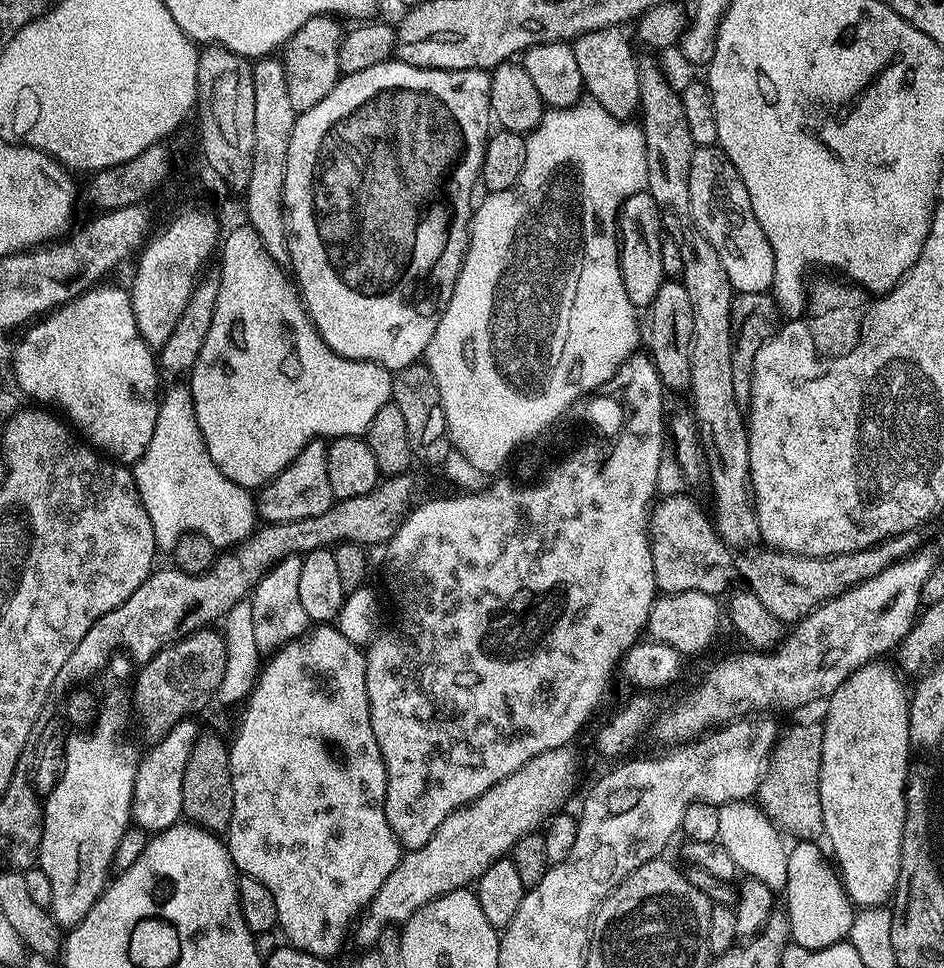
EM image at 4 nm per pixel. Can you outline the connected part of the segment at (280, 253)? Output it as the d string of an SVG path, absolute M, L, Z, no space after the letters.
M260 58L252 64L254 78L254 166L250 166L250 186L242 194L248 211L247 223L256 231L266 248L266 254L279 266L291 265L288 249L288 221L284 211L286 158L290 154L290 134L298 113L290 106L286 90L286 70L283 59Z

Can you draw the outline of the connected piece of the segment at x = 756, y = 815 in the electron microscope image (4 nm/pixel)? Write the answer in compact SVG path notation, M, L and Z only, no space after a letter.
M732 801L723 804L719 807L718 816L719 828L719 843L723 845L730 858L733 858L737 869L752 877L755 880L760 880L766 885L770 886L773 892L783 891L787 884L787 870L788 870L788 854L789 847L785 845L781 831L775 824L765 815L762 808L758 807L755 803L749 801Z

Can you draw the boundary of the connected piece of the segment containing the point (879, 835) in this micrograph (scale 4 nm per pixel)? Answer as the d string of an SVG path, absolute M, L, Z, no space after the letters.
M873 662L862 666L834 694L828 697L826 707L828 707L828 717L822 720L824 725L824 737L822 738L822 762L820 763L820 797L822 798L822 818L824 819L824 836L832 843L831 855L834 857L835 867L839 871L839 876L843 881L844 888L848 892L849 898L856 906L864 908L875 908L884 906L893 899L896 884L900 880L900 851L902 850L902 826L904 825L904 798L905 789L908 786L910 773L910 762L908 764L908 744L912 740L912 735L908 729L908 705L909 697L905 694L904 688L900 685L900 680L884 665L884 662Z

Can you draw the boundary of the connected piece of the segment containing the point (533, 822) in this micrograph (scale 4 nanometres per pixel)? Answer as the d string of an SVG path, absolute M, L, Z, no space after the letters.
M563 747L538 754L538 758L532 758L530 762L526 762L526 766L514 770L510 778L495 784L471 804L457 808L420 848L405 851L398 866L394 866L394 874L390 874L390 878L382 882L378 894L374 894L374 898L369 902L366 909L368 917L357 928L355 925L354 934L356 930L357 942L370 944L366 946L375 945L385 929L389 926L403 925L405 920L409 920L419 908L429 904L434 897L475 885L494 861L505 857L511 851L518 838L539 829L556 811L567 805L564 803L571 798L572 786L576 782L576 762L568 751L567 747Z

